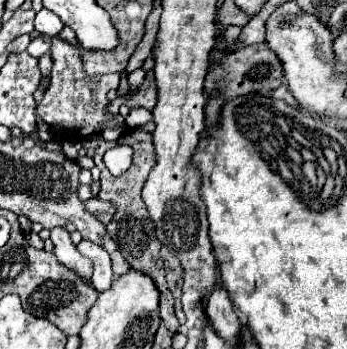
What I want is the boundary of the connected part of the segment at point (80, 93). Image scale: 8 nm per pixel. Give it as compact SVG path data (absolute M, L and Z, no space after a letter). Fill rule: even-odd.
M53 38L51 46L51 58L53 58L53 80L49 90L45 92L43 100L39 102L39 114L41 118L61 136L61 138L87 138L93 134L99 134L105 128L123 126L125 118L121 114L109 114L107 112L107 92L111 88L119 86L121 76L119 74L105 74L101 78L91 78L81 64L79 50L67 42L61 42L59 38Z

